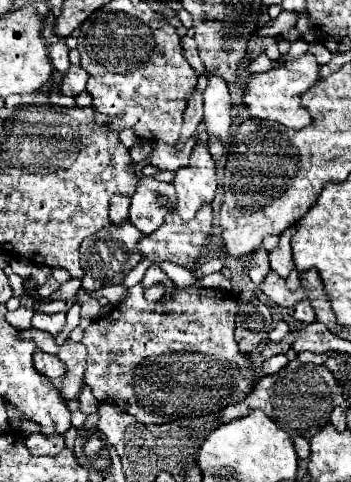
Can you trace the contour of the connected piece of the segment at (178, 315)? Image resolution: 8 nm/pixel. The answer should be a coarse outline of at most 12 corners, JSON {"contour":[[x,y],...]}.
{"contour":[[128,288],[85,383],[142,424],[220,412],[258,370],[232,292]]}

